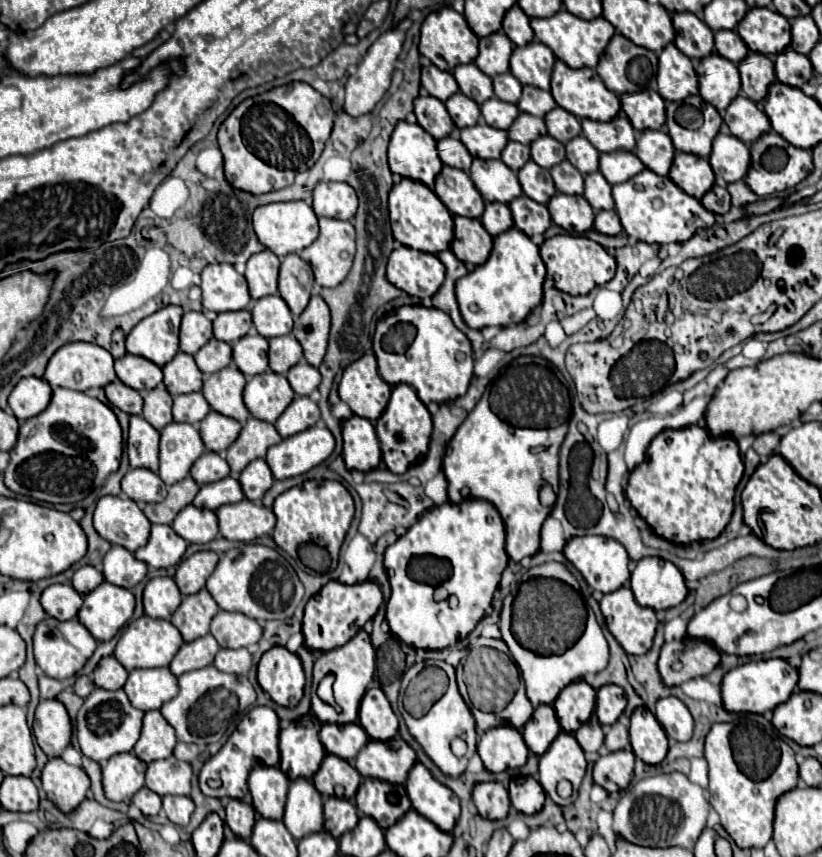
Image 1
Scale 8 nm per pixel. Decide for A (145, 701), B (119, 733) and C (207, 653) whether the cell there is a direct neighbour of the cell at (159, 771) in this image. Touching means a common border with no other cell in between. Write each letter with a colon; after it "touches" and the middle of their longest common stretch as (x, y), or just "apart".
A: apart
B: apart
C: apart

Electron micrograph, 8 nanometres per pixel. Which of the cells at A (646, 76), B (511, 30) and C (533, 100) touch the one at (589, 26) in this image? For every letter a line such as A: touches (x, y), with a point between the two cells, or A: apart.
A: touches (604, 51)
B: touches (532, 29)
C: apart

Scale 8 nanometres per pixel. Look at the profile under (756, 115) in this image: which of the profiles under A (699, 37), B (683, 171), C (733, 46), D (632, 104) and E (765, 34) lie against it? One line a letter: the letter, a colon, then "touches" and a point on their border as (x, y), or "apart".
A: apart
B: apart
C: apart
D: apart
E: apart

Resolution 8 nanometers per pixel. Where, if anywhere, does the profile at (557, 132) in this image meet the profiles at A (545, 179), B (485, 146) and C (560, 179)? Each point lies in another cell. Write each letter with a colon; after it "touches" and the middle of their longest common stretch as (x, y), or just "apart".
A: apart
B: apart
C: apart

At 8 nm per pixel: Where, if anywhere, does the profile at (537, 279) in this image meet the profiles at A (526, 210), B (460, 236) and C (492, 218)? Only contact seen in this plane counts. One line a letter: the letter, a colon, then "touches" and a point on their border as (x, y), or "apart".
A: touches (525, 233)
B: touches (488, 255)
C: touches (504, 231)

